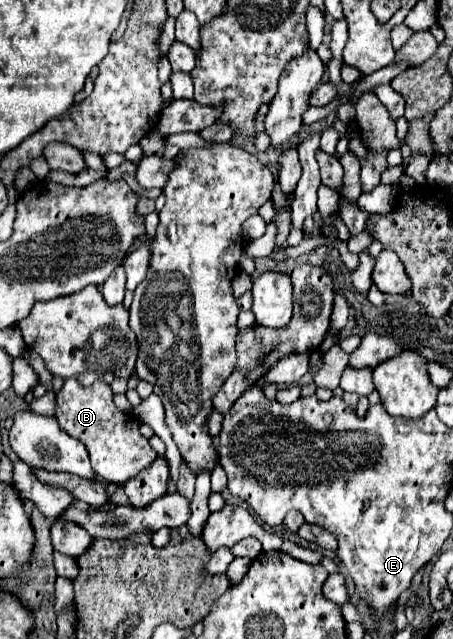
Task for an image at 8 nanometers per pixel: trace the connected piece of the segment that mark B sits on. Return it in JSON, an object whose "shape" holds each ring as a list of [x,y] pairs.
{"shape":[[[64,380],[62,390],[56,394],[56,418],[64,432],[78,438],[92,460],[92,468],[98,478],[106,482],[124,484],[138,476],[138,472],[150,468],[158,458],[150,442],[140,434],[140,422],[130,412],[120,412],[112,402],[112,390],[108,384],[98,380],[90,388],[78,384],[78,380]]]}

